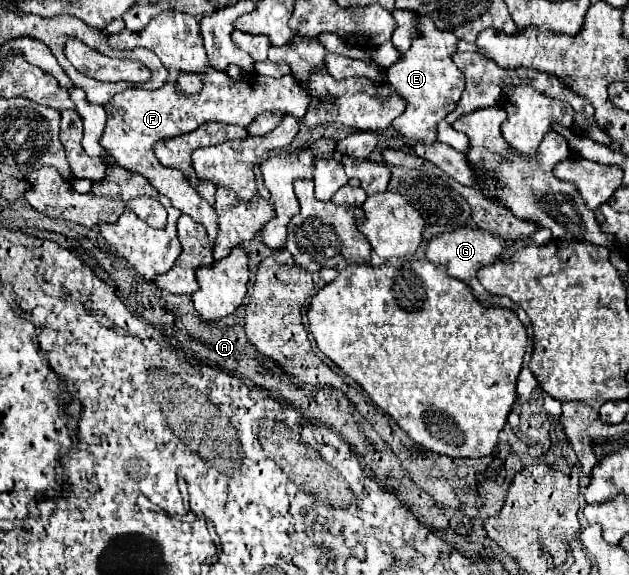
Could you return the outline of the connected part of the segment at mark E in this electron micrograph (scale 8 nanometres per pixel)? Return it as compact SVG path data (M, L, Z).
M421 16L419 36L413 40L405 56L387 68L387 84L391 84L391 90L407 104L403 114L391 124L403 144L409 146L415 140L423 140L425 144L437 142L437 124L455 110L465 86L463 72L451 60L455 50L457 38L451 32L437 30L429 16Z

